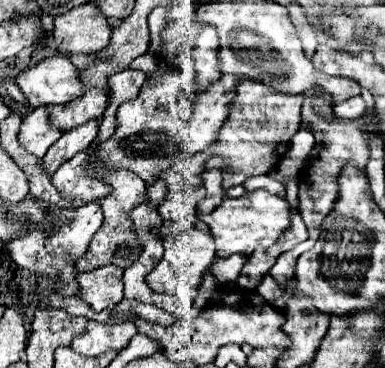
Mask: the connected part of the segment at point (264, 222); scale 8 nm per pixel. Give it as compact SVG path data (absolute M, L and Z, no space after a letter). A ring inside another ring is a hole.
M264 188L246 192L240 198L224 198L224 202L210 214L198 212L198 218L208 224L210 234L216 240L218 256L232 256L242 254L250 256L256 248L266 248L276 242L278 236L290 226L290 202L284 196L272 194Z

